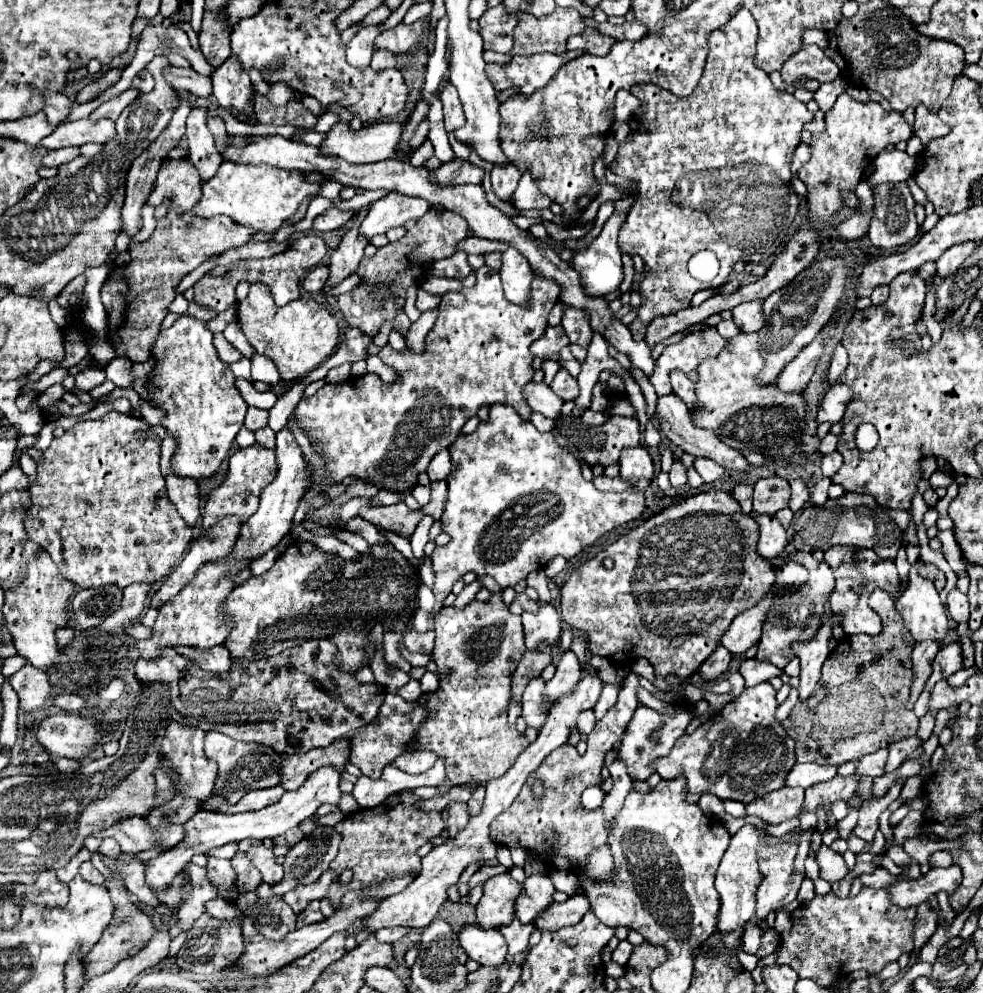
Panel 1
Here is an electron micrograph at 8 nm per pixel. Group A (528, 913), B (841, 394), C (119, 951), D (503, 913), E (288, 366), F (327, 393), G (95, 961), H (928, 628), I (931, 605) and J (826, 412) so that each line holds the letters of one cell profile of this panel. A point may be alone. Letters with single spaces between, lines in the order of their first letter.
A
B J
C G
D
E
F
H I

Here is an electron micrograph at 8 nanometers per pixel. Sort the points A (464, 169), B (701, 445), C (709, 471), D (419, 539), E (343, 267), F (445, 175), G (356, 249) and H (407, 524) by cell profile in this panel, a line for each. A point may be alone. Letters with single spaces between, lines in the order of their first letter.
A F
B
C
D
E G
H

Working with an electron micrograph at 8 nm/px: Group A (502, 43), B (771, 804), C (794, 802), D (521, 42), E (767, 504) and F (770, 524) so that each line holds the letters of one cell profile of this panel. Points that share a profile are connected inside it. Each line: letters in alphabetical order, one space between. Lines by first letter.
A
B C
D
E
F

